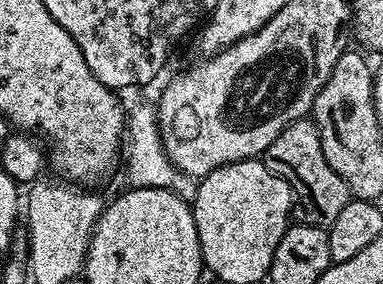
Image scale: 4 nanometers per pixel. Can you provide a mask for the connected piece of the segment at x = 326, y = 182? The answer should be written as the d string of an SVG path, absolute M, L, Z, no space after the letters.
M312 118L296 119L291 125L287 125L271 141L271 145L265 150L263 162L271 173L283 177L287 185L293 191L292 218L298 223L306 223L312 227L328 228L339 217L339 212L343 210L343 205L347 205L351 198L349 187L327 165L327 157L323 157L323 145L319 137L319 129Z

